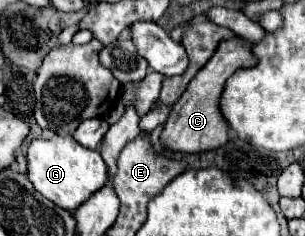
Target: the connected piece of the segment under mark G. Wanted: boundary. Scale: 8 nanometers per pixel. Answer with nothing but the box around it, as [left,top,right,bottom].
[27,119,109,211]

